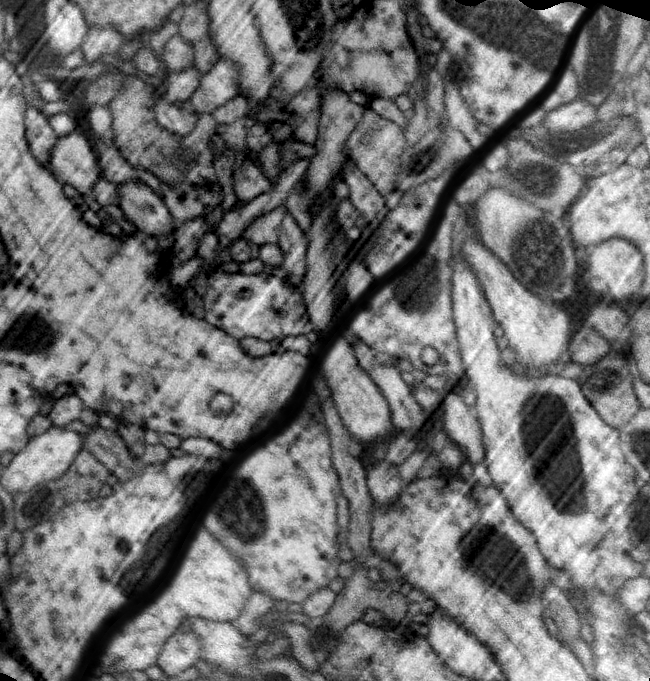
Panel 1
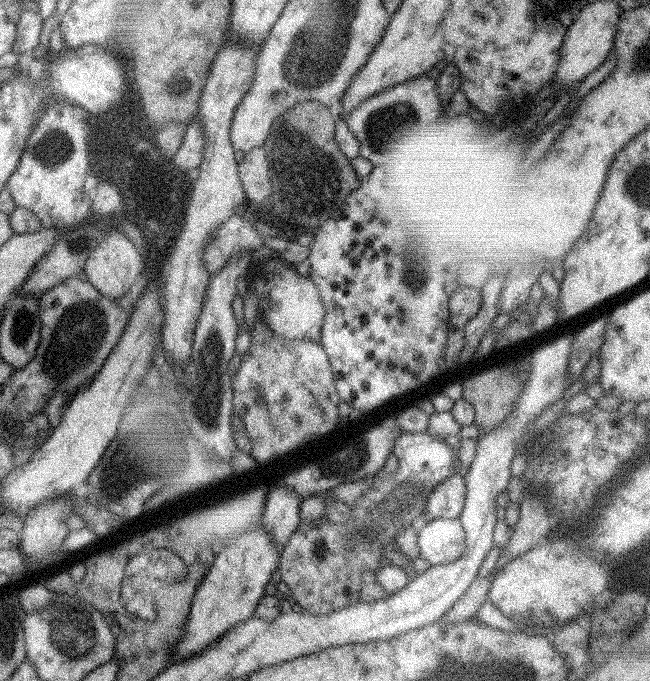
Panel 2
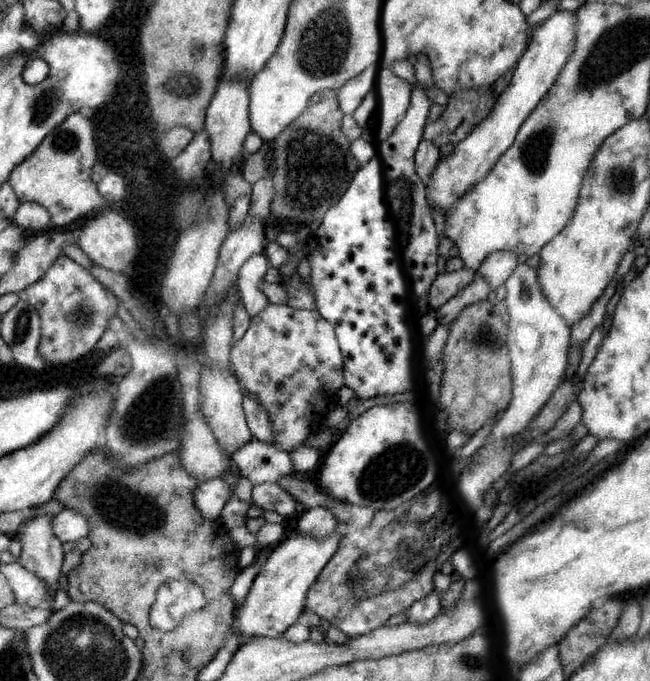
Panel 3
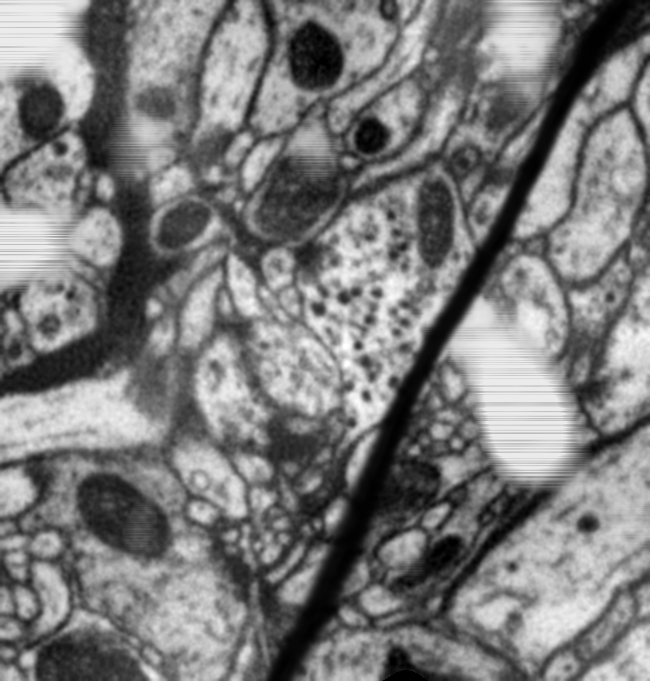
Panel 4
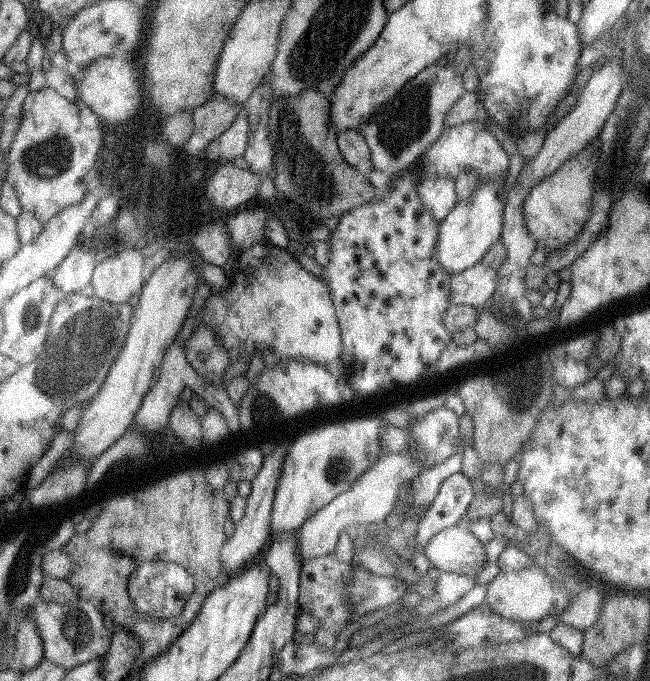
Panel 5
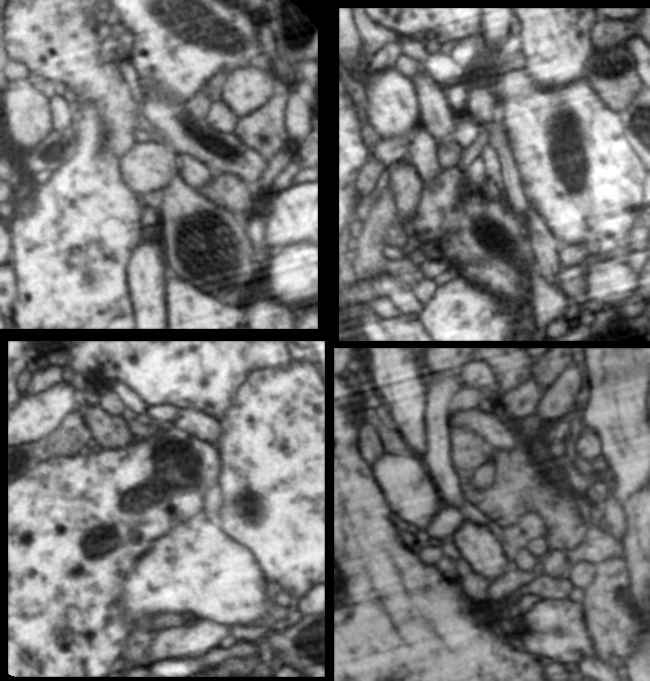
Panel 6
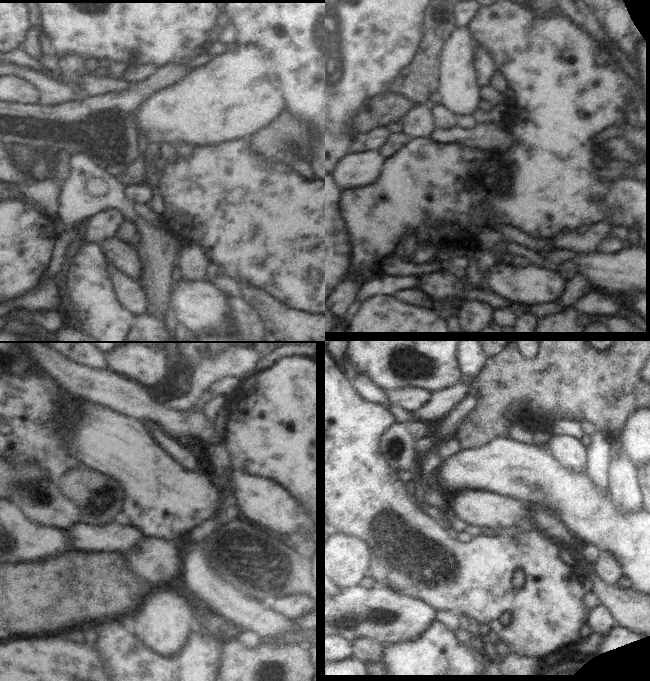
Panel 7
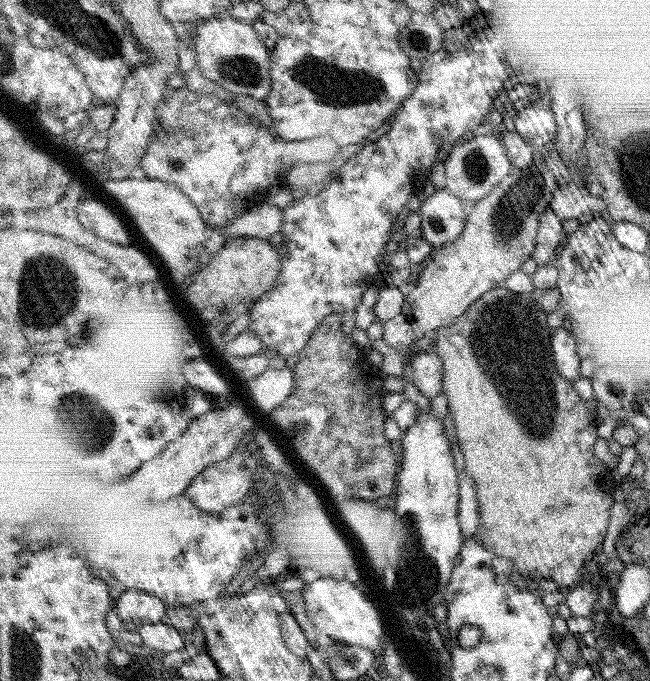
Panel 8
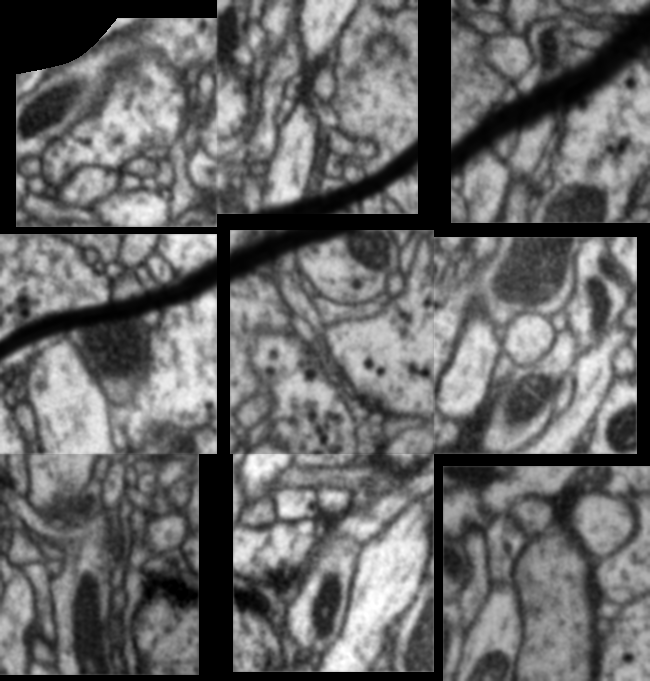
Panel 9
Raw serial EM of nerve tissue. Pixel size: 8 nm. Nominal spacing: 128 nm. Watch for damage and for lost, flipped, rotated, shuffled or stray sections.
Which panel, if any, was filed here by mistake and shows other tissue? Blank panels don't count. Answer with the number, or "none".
8

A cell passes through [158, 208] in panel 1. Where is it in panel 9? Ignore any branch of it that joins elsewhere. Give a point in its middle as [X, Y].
[285, 180]

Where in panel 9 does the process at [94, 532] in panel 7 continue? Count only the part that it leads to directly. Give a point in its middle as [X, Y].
[503, 540]

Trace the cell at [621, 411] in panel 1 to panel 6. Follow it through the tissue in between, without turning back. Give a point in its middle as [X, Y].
[611, 74]

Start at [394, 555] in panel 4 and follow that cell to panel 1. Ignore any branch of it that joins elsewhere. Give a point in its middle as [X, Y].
[49, 456]

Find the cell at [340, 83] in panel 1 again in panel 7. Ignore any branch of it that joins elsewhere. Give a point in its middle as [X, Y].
[290, 422]

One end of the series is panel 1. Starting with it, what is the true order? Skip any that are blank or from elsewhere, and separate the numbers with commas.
1, 6, 7, 9, 5, 2, 3, 4

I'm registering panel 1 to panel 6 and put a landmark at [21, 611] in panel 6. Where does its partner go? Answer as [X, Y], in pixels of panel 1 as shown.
[58, 654]

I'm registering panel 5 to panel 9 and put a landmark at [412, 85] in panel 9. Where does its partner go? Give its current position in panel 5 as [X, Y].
[146, 538]

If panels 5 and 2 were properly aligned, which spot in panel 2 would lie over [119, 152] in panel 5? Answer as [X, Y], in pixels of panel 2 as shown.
[118, 149]

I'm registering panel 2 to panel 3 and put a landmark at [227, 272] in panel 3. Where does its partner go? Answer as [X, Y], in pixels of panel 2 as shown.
[217, 290]

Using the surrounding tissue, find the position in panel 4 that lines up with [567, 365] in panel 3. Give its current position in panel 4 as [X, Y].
[570, 355]

